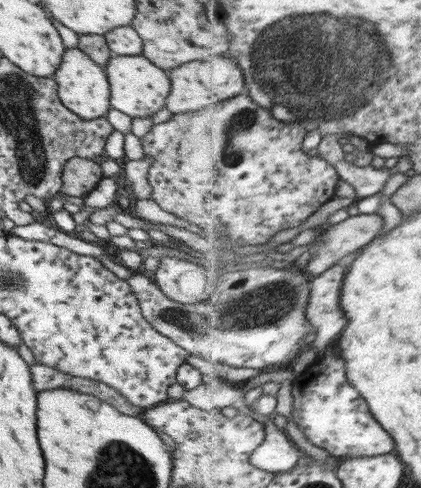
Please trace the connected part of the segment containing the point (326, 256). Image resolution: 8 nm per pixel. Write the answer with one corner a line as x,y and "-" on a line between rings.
358,214
323,230
313,244
315,252
305,270
316,277
337,264
341,258
373,242
385,228
385,218
379,214

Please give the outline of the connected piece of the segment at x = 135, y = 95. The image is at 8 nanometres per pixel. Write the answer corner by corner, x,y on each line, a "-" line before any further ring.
111,55
105,64
107,82
109,82
109,105
111,109
123,112
130,118
151,117
164,107
169,92
169,78
165,72
155,68
151,62
143,60
144,56

